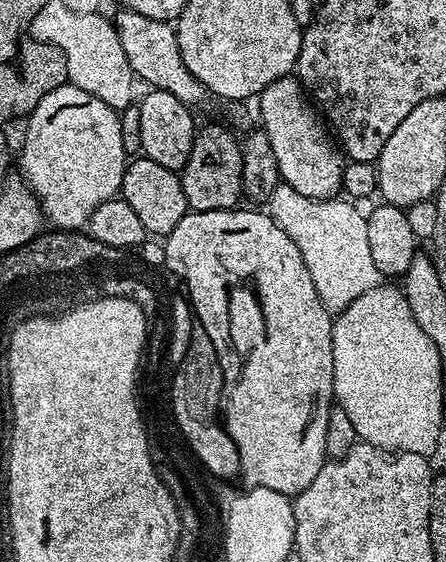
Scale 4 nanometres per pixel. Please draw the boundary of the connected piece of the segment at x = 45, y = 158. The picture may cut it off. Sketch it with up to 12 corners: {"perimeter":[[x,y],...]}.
{"perimeter":[[65,85],[24,131],[19,174],[56,229],[120,195],[117,108]]}

